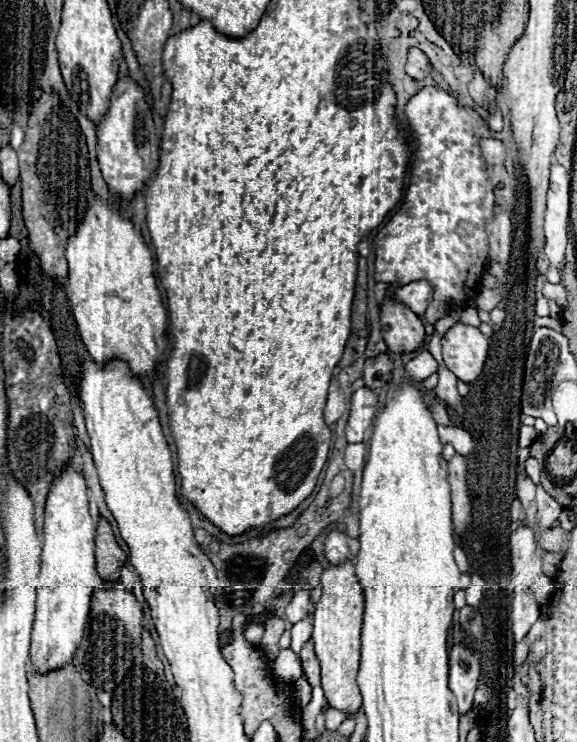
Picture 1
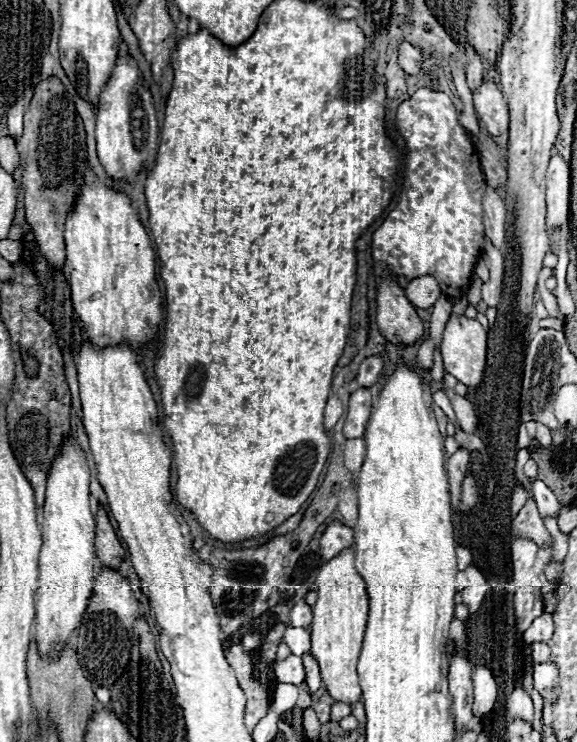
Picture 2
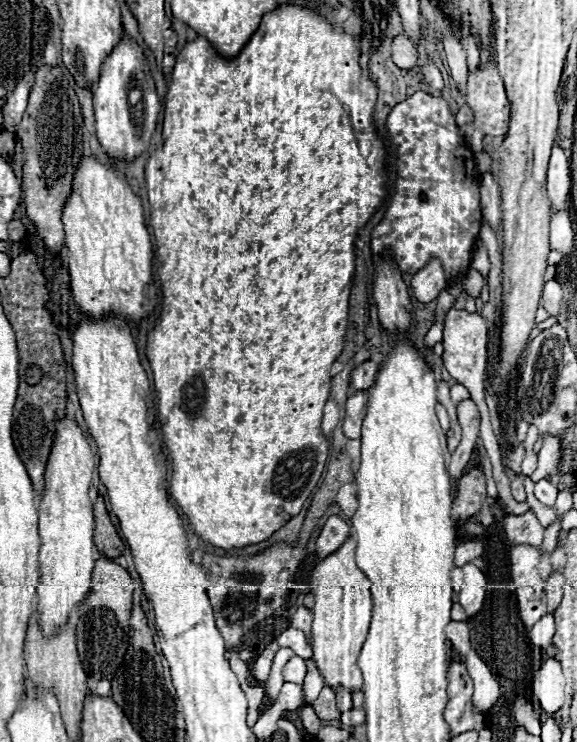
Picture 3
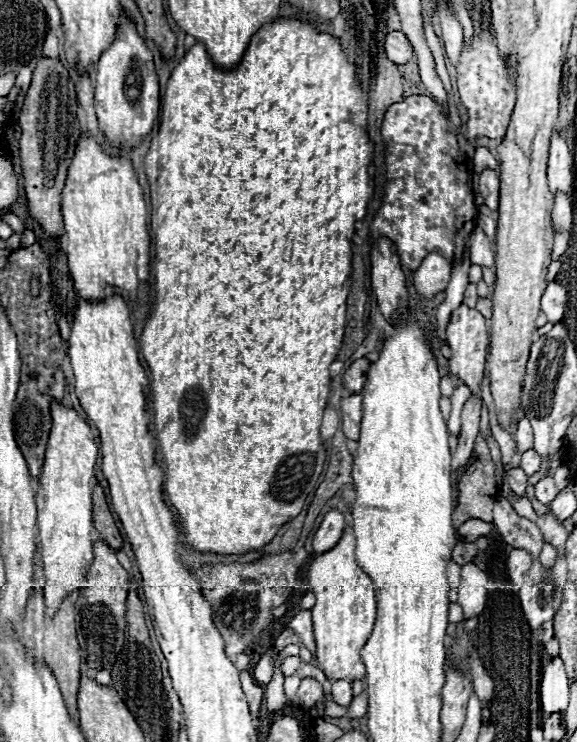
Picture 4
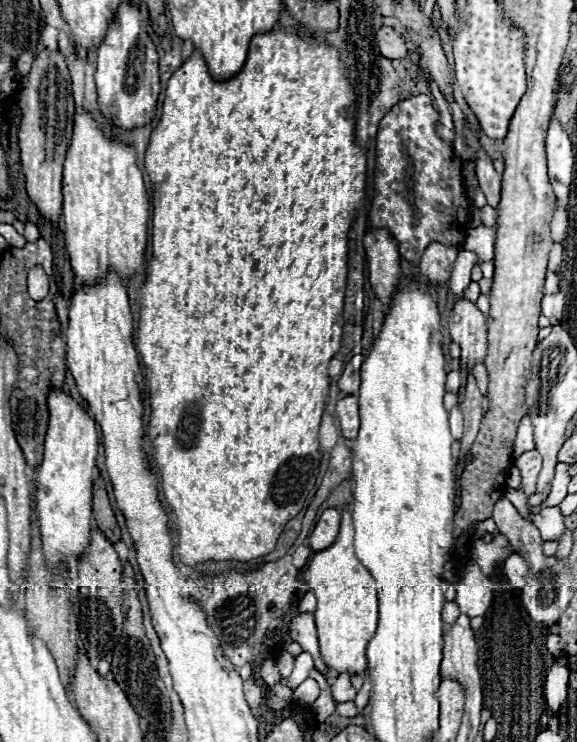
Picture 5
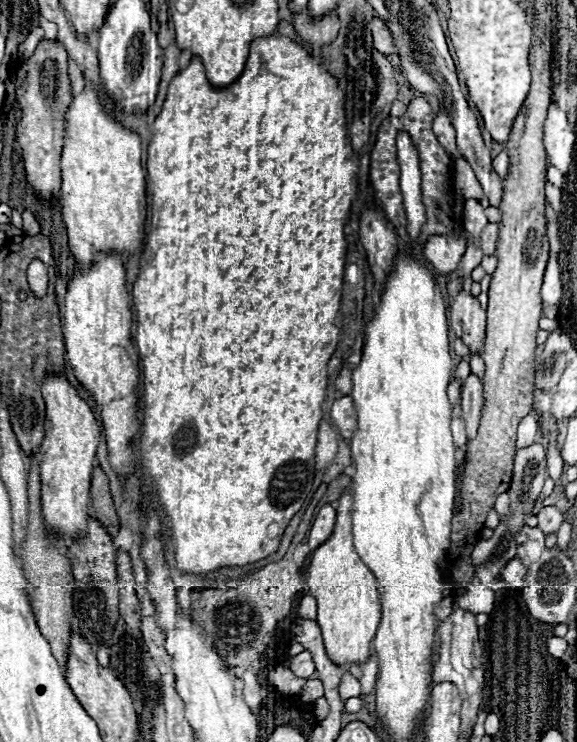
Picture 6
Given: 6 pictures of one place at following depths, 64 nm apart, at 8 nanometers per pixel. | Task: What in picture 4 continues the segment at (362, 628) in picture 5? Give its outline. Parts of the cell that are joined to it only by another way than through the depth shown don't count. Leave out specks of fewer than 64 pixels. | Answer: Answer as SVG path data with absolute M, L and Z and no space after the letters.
M346 524L340 542L324 554L318 554L308 570L309 591L316 594L316 606L312 608L312 622L314 622L314 636L316 636L316 662L324 670L328 680L362 680L366 674L364 662L360 658L360 650L364 648L366 640L374 630L376 620L376 598L374 598L374 582L368 574L356 564L354 558L356 538L350 524Z

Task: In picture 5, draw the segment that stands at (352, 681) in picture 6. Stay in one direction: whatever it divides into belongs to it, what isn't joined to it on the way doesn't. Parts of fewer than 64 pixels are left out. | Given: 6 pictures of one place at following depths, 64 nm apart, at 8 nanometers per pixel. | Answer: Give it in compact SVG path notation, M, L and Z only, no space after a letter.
M340 674L338 680L332 684L332 696L336 702L348 702L354 700L356 688L350 682L350 674Z

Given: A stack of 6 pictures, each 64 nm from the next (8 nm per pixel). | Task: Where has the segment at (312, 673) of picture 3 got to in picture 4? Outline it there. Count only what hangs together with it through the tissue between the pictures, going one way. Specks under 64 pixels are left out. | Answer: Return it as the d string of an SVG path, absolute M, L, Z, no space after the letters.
M304 678L298 688L298 700L302 706L312 708L322 698L322 686L314 678Z

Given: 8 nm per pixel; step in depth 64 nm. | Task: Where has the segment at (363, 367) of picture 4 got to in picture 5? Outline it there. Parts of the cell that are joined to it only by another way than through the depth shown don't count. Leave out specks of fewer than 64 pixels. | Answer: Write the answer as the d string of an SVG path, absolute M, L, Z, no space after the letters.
M356 354L356 356L352 356L352 360L344 366L344 372L342 372L340 380L338 380L338 388L340 388L344 394L354 394L354 392L358 390L358 386L360 386L360 382L358 382L358 370L360 370L362 362L364 362L364 356L362 356L362 354Z

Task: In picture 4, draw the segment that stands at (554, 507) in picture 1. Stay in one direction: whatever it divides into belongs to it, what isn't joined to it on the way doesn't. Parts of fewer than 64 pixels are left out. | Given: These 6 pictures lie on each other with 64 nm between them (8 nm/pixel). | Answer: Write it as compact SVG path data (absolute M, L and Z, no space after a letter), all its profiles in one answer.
M546 474L544 478L540 478L538 484L534 486L534 490L536 490L536 498L538 498L542 504L552 502L554 496L556 496L556 488L554 488L554 478L552 478L552 474Z

